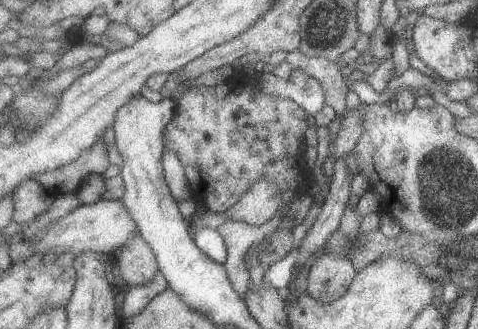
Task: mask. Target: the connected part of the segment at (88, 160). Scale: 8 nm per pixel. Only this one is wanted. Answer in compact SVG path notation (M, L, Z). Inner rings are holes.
M104 138L98 139L90 149L86 149L78 159L48 173L38 173L34 179L56 196L74 193L80 189L83 181L90 175L102 175L108 167L108 149Z

